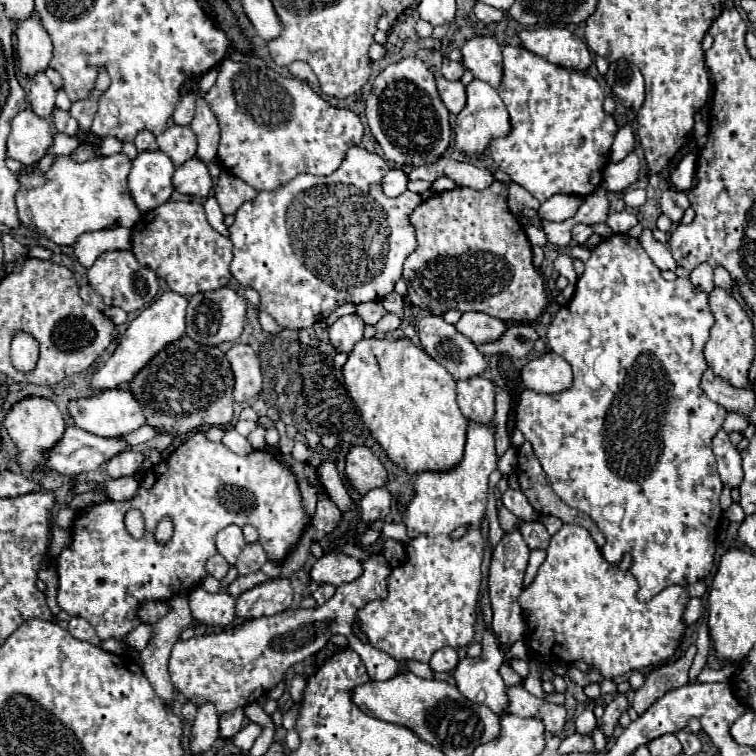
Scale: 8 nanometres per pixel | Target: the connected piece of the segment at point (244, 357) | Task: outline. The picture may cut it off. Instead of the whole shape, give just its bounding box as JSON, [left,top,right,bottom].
[226,345,262,403]

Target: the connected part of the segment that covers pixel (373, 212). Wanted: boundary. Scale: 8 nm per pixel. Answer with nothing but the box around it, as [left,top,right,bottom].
[230,147,422,329]

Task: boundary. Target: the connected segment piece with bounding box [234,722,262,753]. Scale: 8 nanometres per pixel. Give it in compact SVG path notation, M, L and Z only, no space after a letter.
M251 722L249 726L246 726L242 730L240 730L238 732L238 735L234 737L234 743L236 743L236 747L238 747L240 751L248 753L248 749L252 747L252 743L256 741L256 737L260 735L261 731L262 731L261 726Z

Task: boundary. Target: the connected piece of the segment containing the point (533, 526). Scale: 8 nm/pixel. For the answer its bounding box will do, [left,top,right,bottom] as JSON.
[520,521,550,549]

